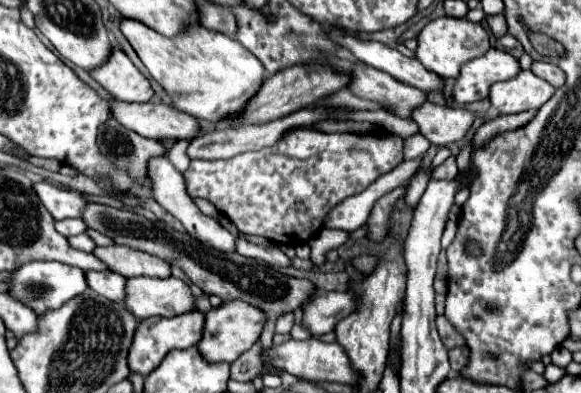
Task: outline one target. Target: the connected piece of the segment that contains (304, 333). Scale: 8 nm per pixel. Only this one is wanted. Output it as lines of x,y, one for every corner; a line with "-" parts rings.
303,306
294,311
295,323
290,331
292,338
306,340
312,337
309,331
302,325

